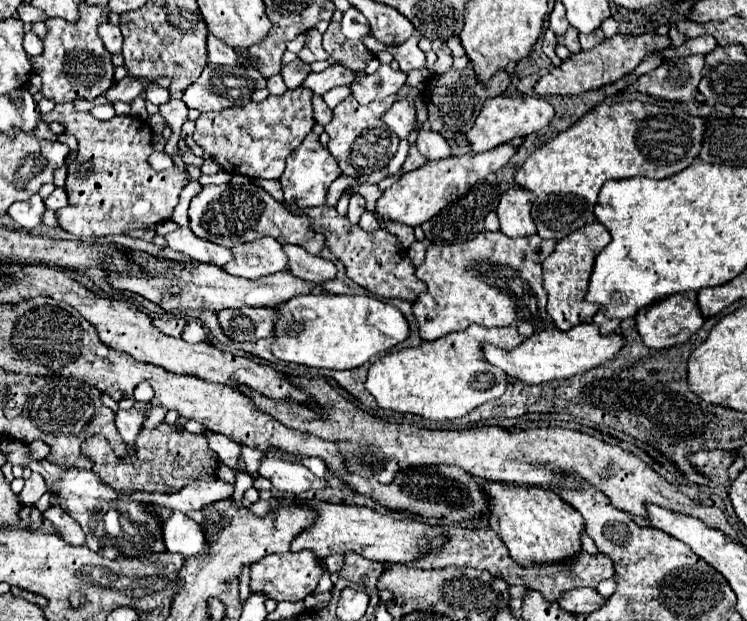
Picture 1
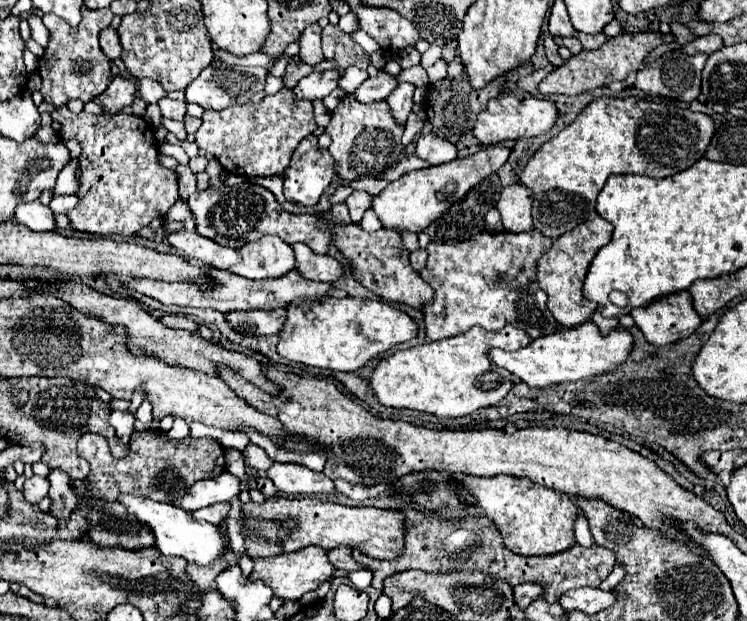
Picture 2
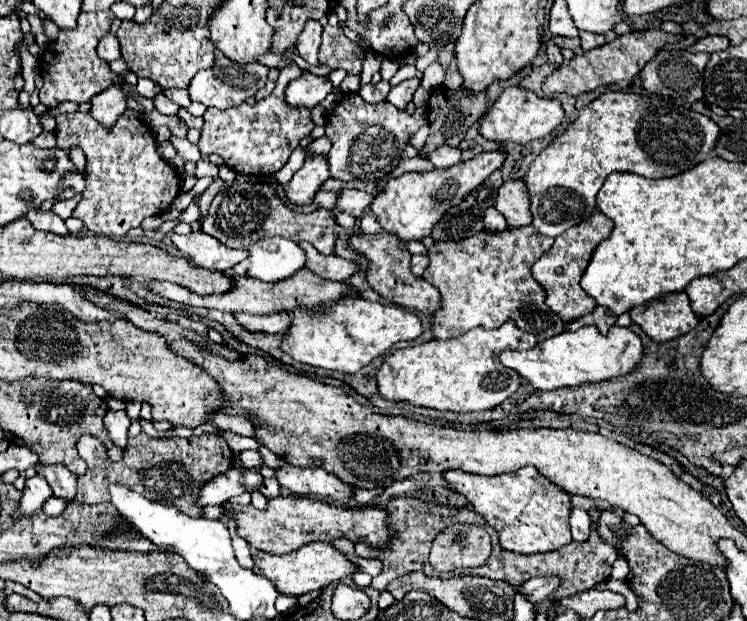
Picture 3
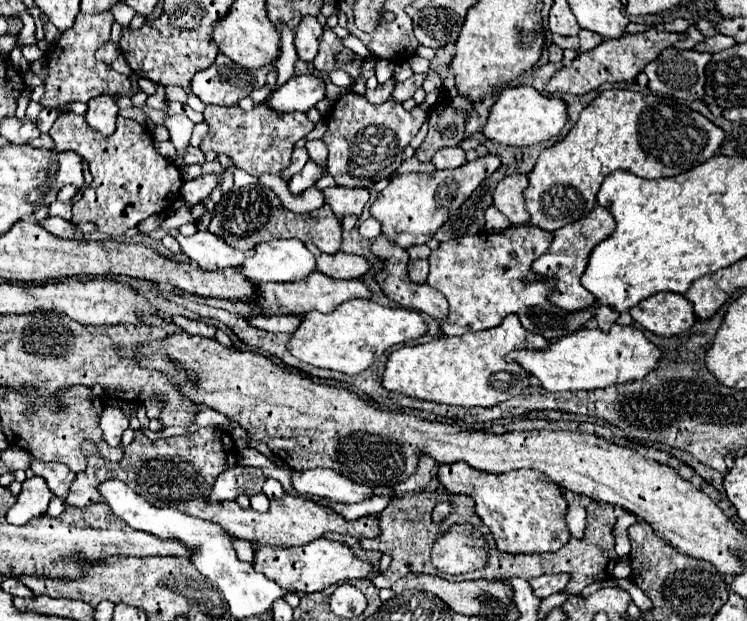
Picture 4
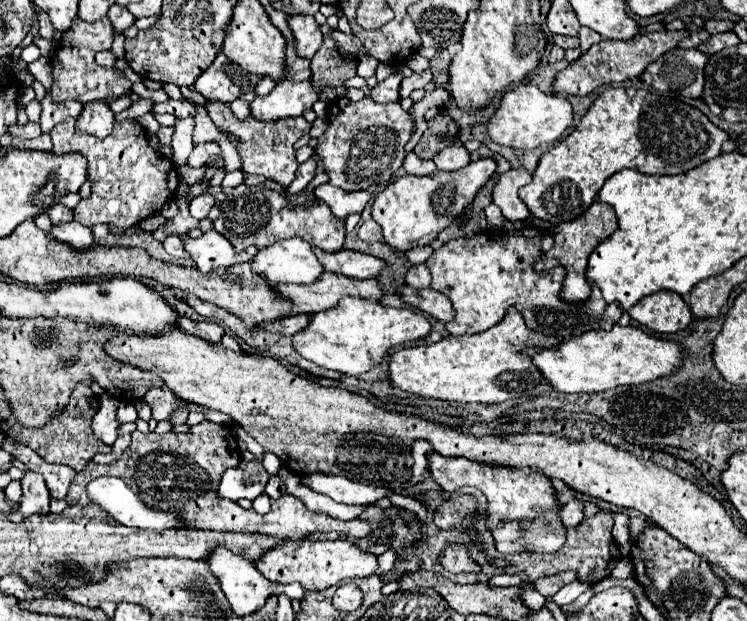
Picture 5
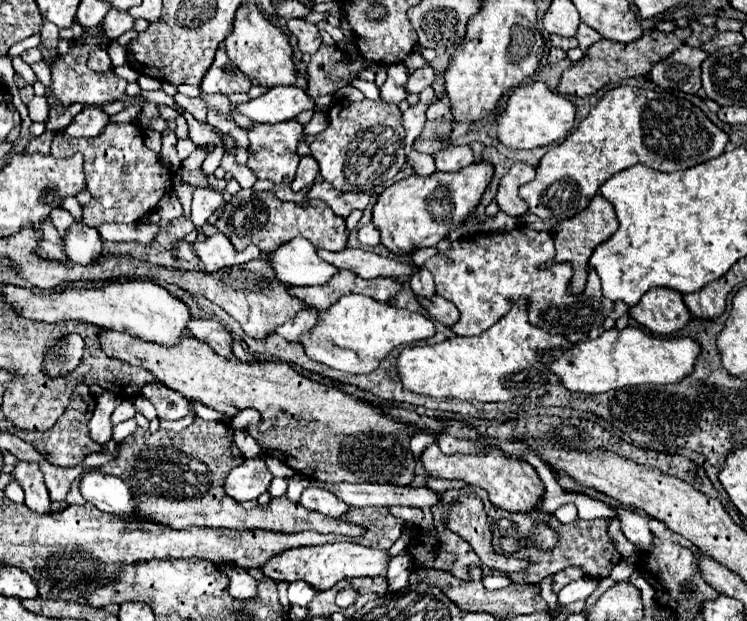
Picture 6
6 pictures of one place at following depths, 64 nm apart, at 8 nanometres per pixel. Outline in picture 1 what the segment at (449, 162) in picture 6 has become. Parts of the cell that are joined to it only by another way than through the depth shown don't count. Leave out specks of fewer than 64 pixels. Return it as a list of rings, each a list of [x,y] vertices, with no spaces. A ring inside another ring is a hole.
[[[418,130],[418,140],[416,146],[420,150],[420,154],[424,154],[428,160],[440,160],[440,158],[448,158],[450,156],[450,144],[444,140],[444,136],[440,136],[438,132],[426,132],[426,130]]]

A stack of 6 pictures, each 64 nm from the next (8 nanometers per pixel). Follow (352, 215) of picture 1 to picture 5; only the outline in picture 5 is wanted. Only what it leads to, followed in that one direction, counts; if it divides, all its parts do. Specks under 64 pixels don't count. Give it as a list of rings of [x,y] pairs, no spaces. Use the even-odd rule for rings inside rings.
[[[322,184],[314,192],[340,220],[346,220],[346,216],[350,214],[360,214],[370,200],[370,194],[366,190],[344,192],[342,188],[336,188],[332,184]]]

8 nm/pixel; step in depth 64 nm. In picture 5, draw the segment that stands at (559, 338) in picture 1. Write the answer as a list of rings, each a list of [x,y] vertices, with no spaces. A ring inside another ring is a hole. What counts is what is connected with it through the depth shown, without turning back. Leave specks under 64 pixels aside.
[[[614,324],[610,332],[592,330],[584,332],[584,336],[572,336],[572,340],[564,340],[556,348],[540,348],[536,354],[528,352],[528,356],[556,392],[604,392],[624,384],[650,382],[672,374],[682,364],[680,344],[620,324]]]

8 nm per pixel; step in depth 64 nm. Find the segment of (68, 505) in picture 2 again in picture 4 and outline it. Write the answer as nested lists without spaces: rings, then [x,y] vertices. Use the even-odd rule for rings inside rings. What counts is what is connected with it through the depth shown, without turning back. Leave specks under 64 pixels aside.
[[[32,458],[30,468],[32,468],[34,474],[44,476],[44,480],[48,482],[48,486],[50,486],[54,496],[58,496],[58,498],[66,498],[68,496],[70,484],[72,484],[76,474],[72,474],[66,464],[44,464],[44,462]]]

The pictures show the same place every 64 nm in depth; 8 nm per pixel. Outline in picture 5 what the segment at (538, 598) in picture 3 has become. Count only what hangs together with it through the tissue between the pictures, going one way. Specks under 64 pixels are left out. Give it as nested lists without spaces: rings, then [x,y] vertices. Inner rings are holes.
[[[560,572],[556,576],[544,576],[542,580],[534,580],[532,586],[542,594],[542,596],[554,596],[562,586],[570,584],[576,580],[576,572]]]

